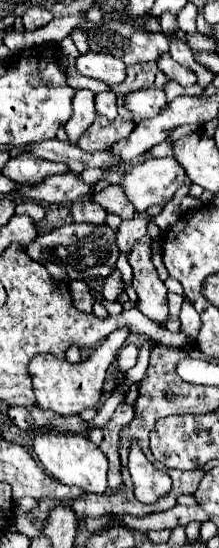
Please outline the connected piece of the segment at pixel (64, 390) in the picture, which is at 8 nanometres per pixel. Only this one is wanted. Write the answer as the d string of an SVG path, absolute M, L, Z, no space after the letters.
M120 327L118 331L110 333L100 346L96 347L84 361L80 363L68 363L54 355L36 355L28 363L28 375L32 377L32 389L36 395L36 405L40 409L50 409L60 415L76 415L88 407L94 407L98 399L102 397L102 385L106 377L108 365L112 365L120 347L128 339L130 331L126 327Z

